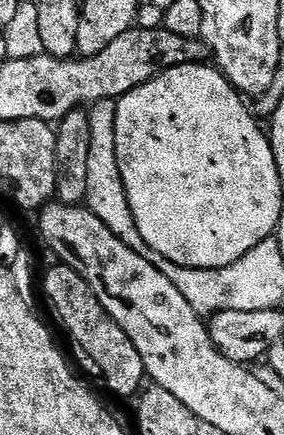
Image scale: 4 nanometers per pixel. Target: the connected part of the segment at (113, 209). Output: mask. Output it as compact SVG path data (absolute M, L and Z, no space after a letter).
M102 99L100 102L91 105L88 112L91 128L91 144L89 146L88 188L86 190L85 203L90 212L96 214L125 245L135 250L141 257L148 258L151 255L151 251L143 238L140 237L139 228L132 218L123 180L119 174L119 164L115 158L116 104L117 101L115 100Z

